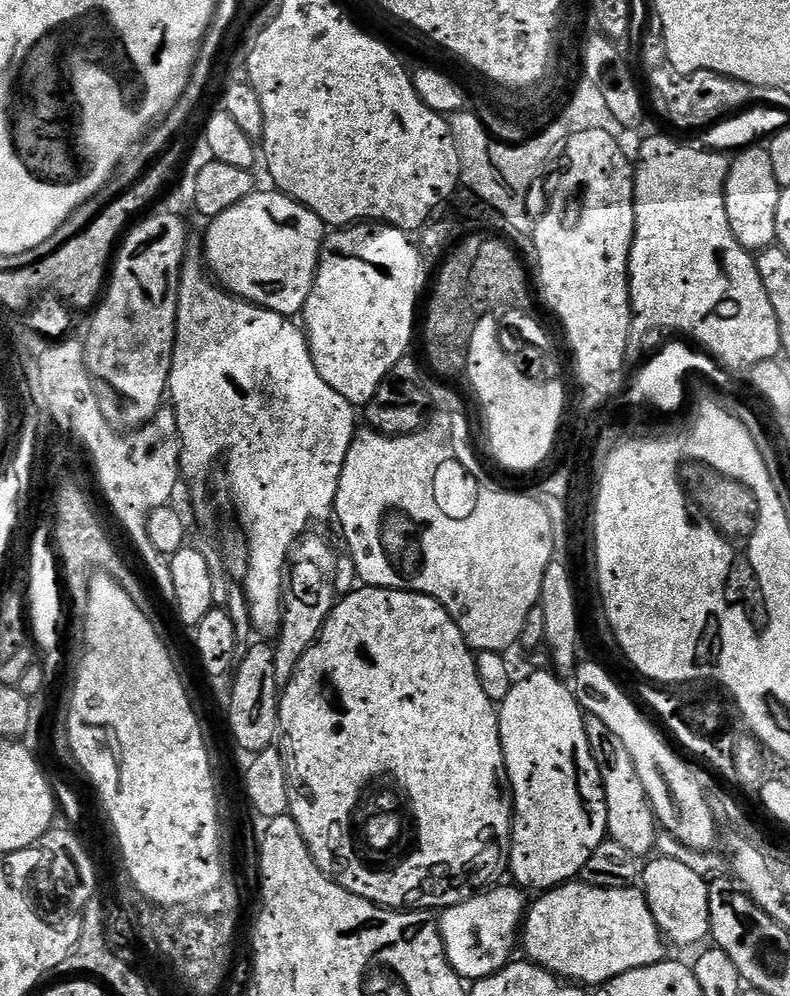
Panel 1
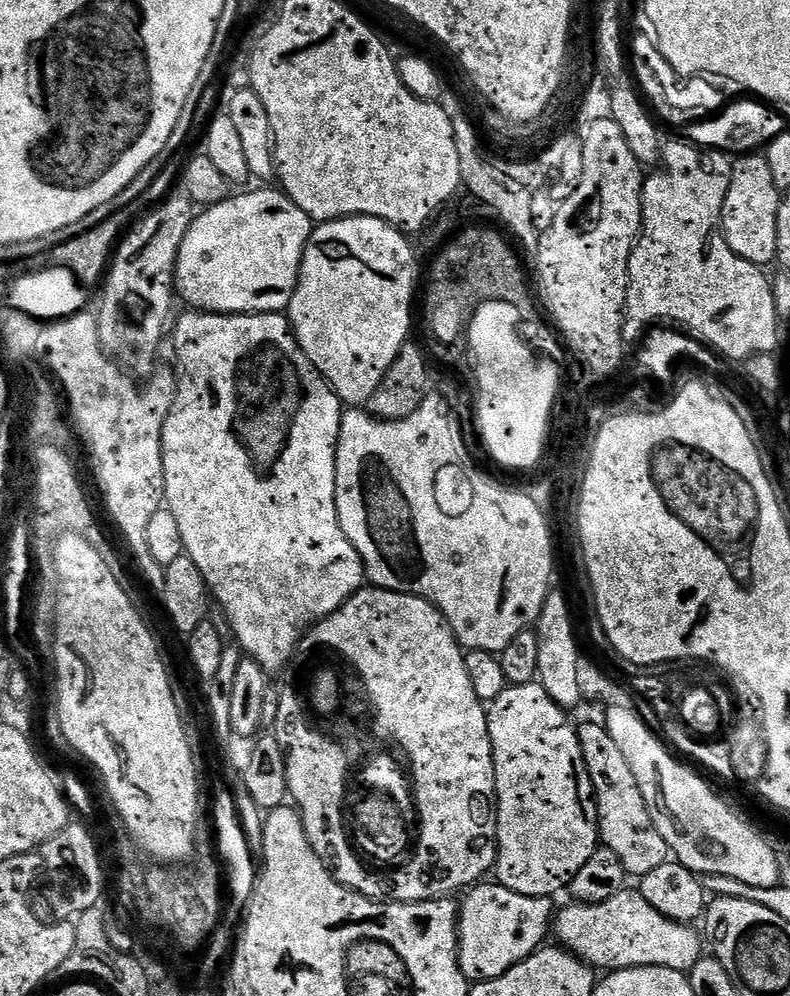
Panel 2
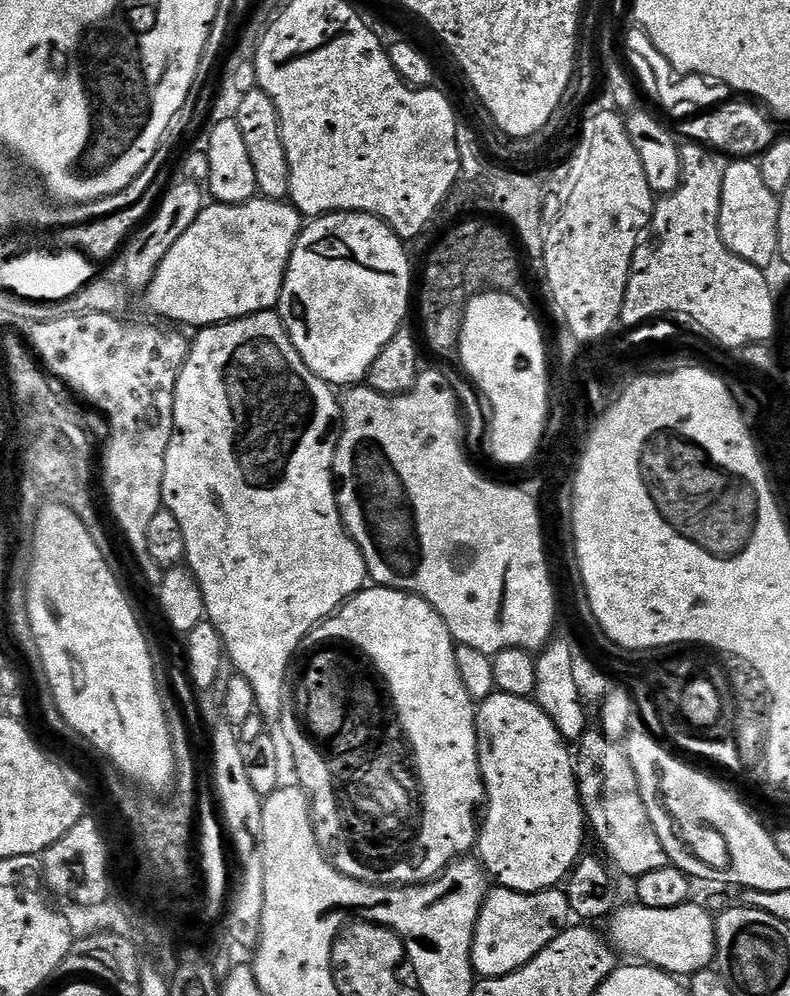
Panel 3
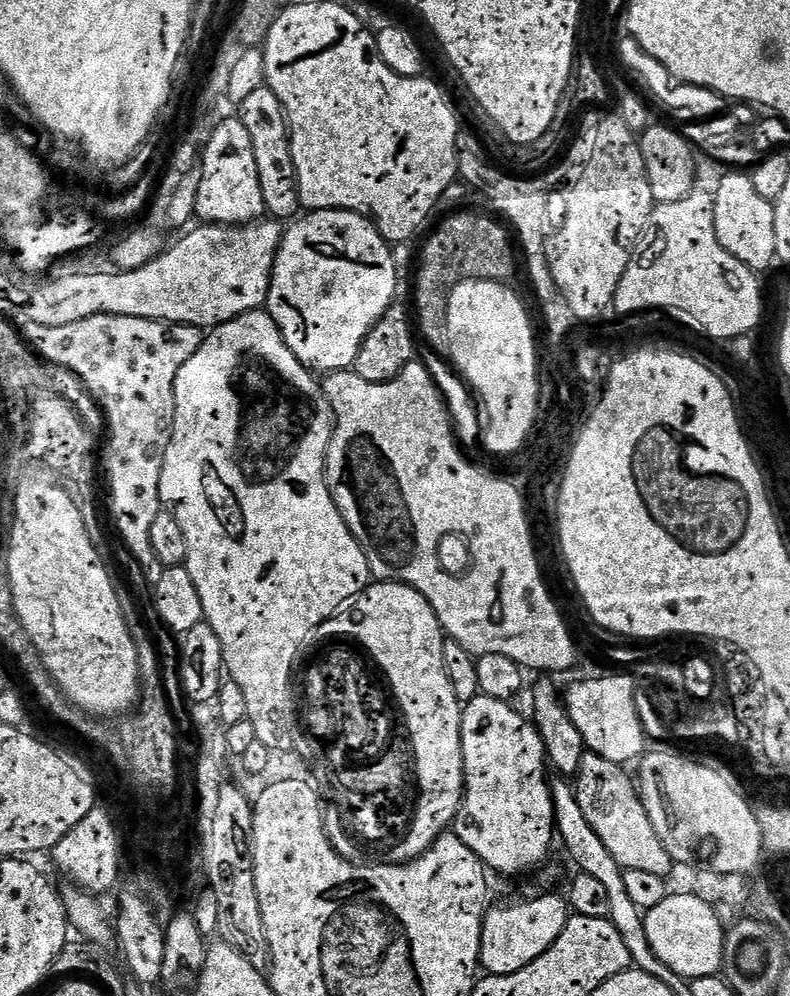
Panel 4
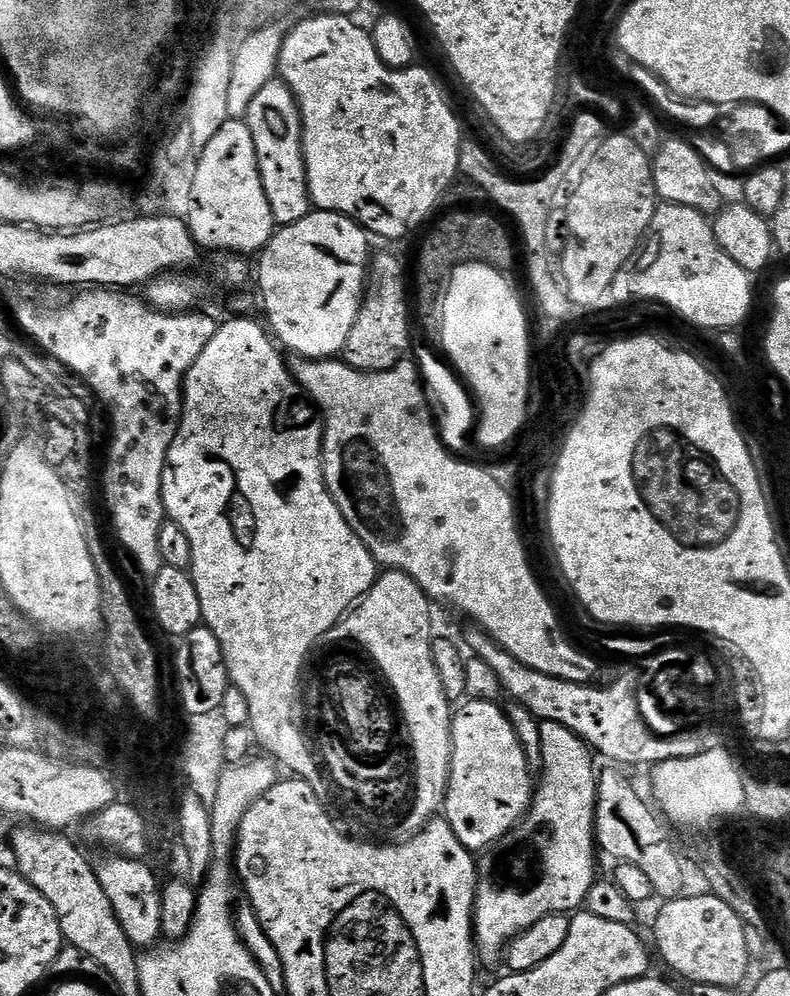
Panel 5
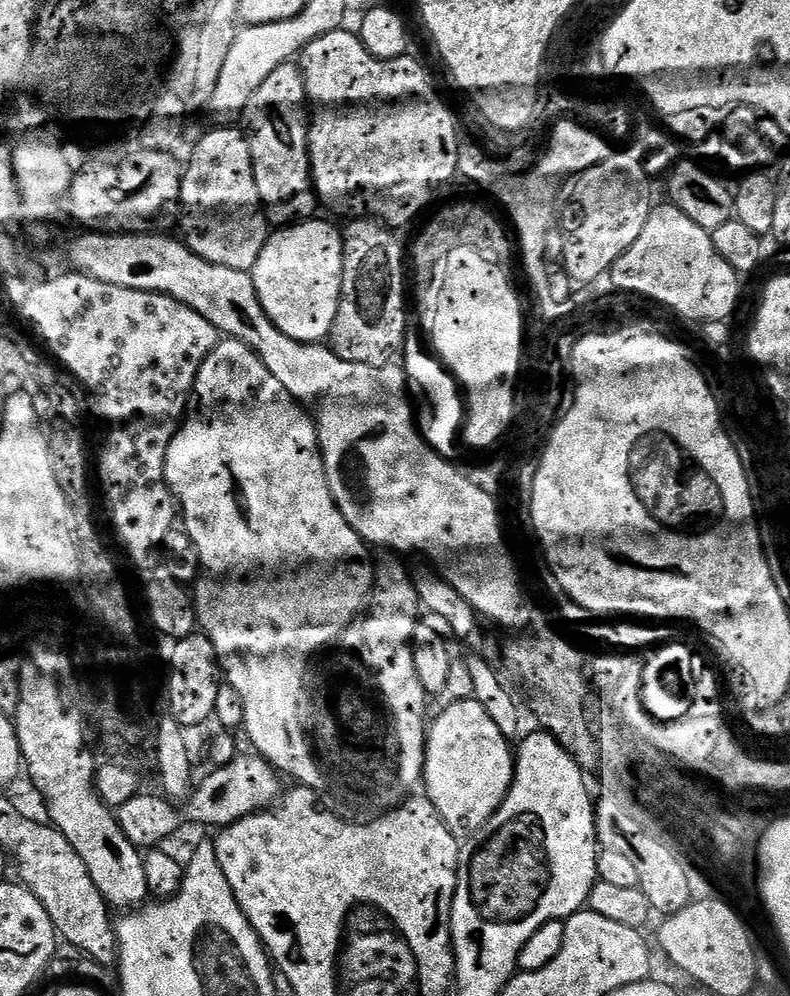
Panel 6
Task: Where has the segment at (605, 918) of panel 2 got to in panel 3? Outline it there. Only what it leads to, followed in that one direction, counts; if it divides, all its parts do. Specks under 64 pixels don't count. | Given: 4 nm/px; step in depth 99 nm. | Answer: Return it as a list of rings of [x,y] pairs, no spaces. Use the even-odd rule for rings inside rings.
[[[639,902],[631,903],[625,908],[624,905],[617,907],[607,925],[607,935],[621,953],[624,951],[632,956],[628,958],[661,968],[677,978],[691,978],[696,972],[713,967],[716,958],[716,922],[713,913],[708,913],[695,902],[673,908],[648,908]]]

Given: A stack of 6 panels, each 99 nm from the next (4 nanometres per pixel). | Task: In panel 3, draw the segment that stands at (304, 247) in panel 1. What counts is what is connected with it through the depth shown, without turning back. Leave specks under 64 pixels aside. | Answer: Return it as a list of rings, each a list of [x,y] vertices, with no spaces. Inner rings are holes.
[[[253,198],[244,204],[217,204],[209,203],[205,206],[194,224],[183,234],[174,246],[170,247],[170,252],[162,258],[161,264],[157,268],[157,272],[153,276],[151,284],[146,289],[148,295],[148,304],[160,316],[165,316],[168,320],[173,320],[173,325],[184,326],[180,324],[193,324],[193,329],[210,328],[213,324],[227,324],[230,320],[240,320],[244,316],[253,316],[259,312],[271,312],[280,303],[280,295],[282,294],[282,282],[286,274],[286,266],[290,262],[290,254],[294,250],[294,242],[300,236],[302,227],[302,217],[291,203],[282,200],[266,200],[263,198]]]

